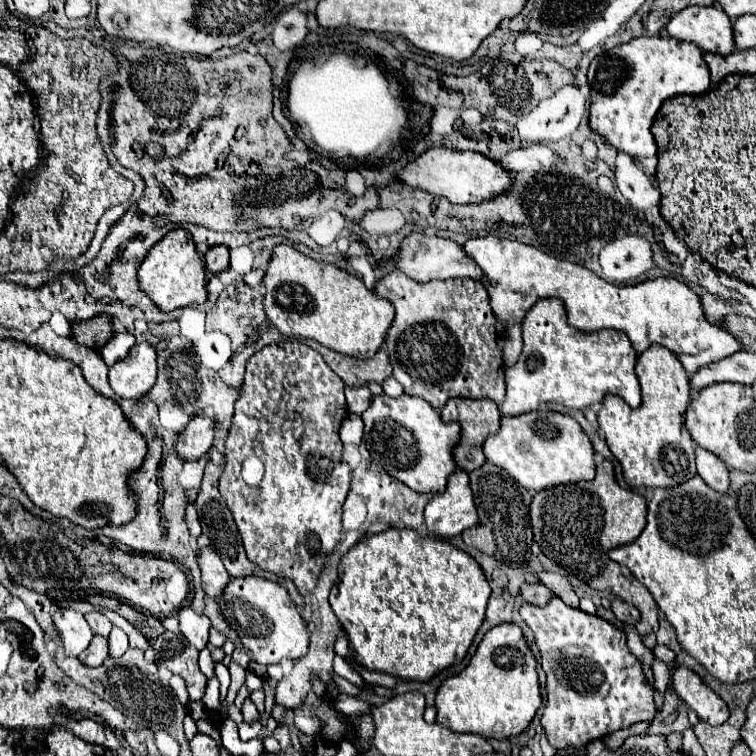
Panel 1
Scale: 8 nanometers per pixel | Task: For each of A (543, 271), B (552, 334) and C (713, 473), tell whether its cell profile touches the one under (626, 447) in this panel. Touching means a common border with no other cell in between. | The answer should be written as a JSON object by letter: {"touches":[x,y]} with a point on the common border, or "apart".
{"A":{"touches":[669,352]},"B":{"touches":[639,388]},"C":{"touches":[694,460]}}

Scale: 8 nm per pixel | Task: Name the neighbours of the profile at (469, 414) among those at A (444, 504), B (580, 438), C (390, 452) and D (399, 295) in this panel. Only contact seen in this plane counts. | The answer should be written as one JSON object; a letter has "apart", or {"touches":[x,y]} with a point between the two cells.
{"A":{"touches":[463,470]},"B":{"touches":[488,436]},"C":{"touches":[458,438]},"D":{"touches":[470,398]}}

